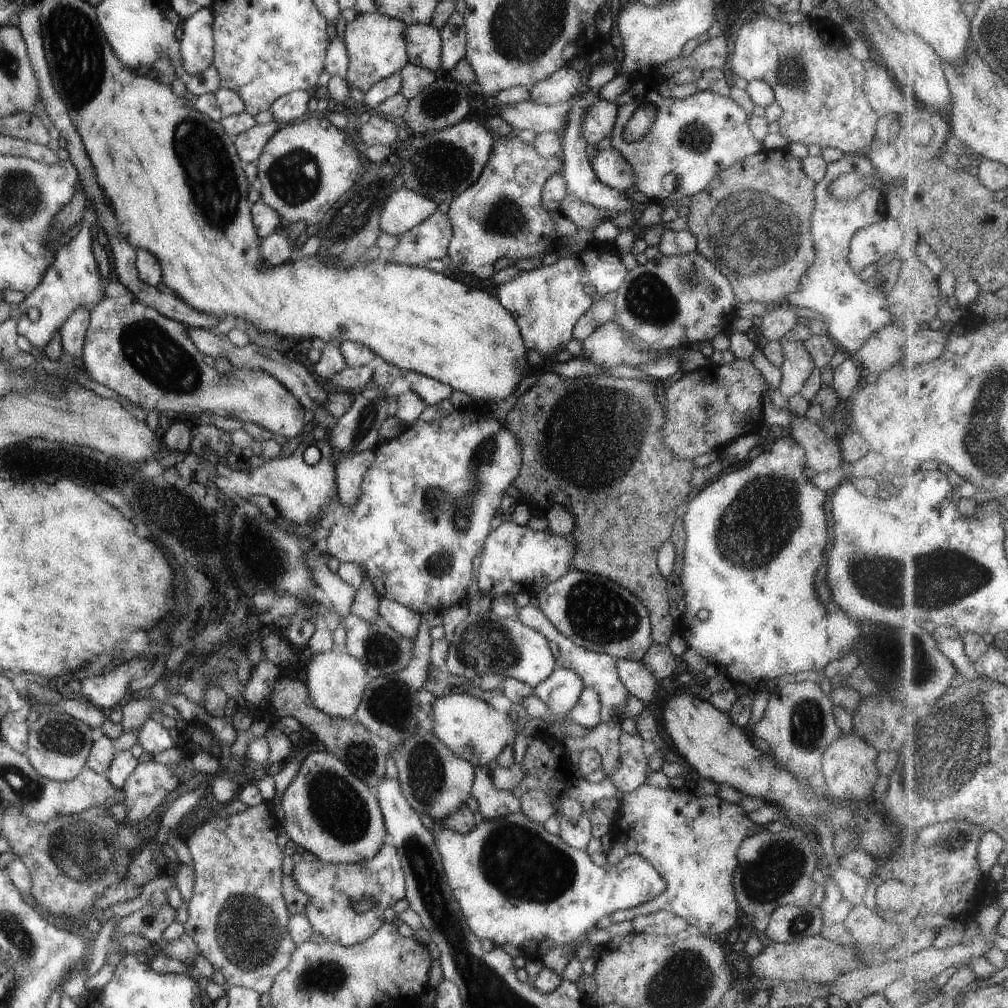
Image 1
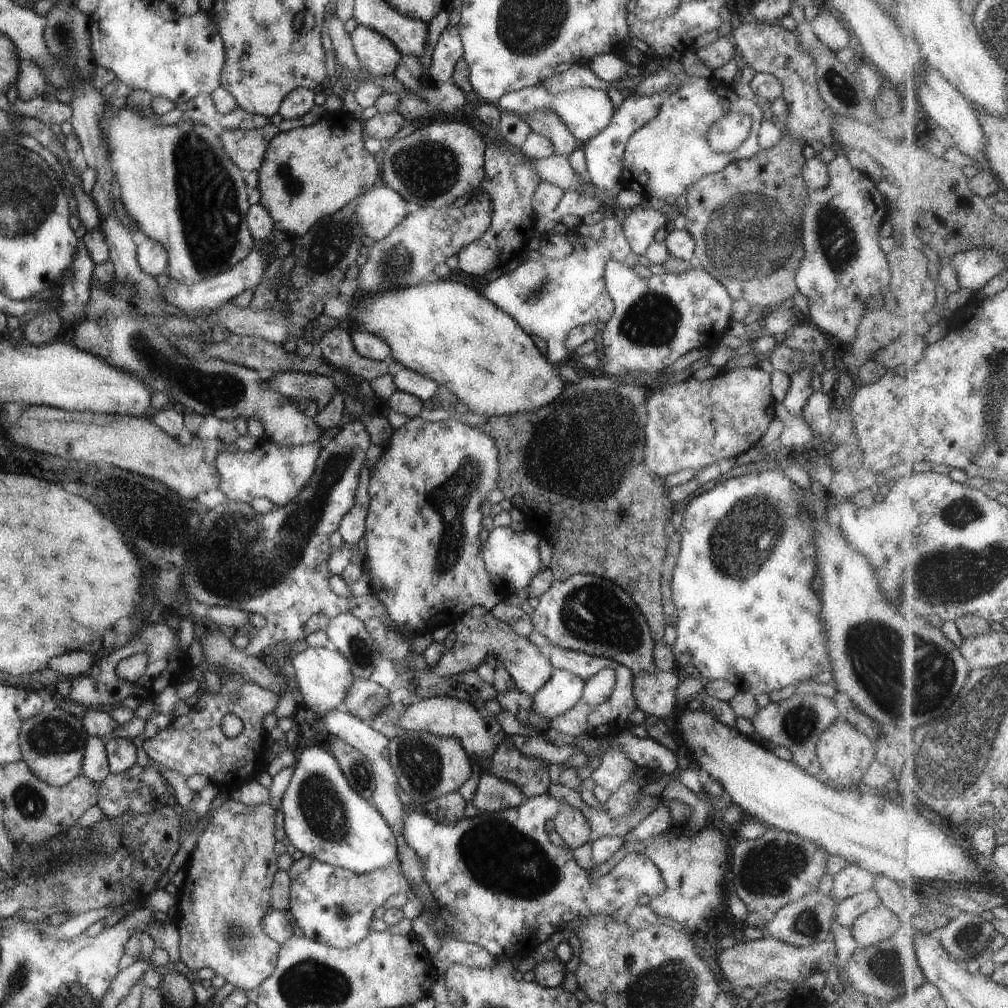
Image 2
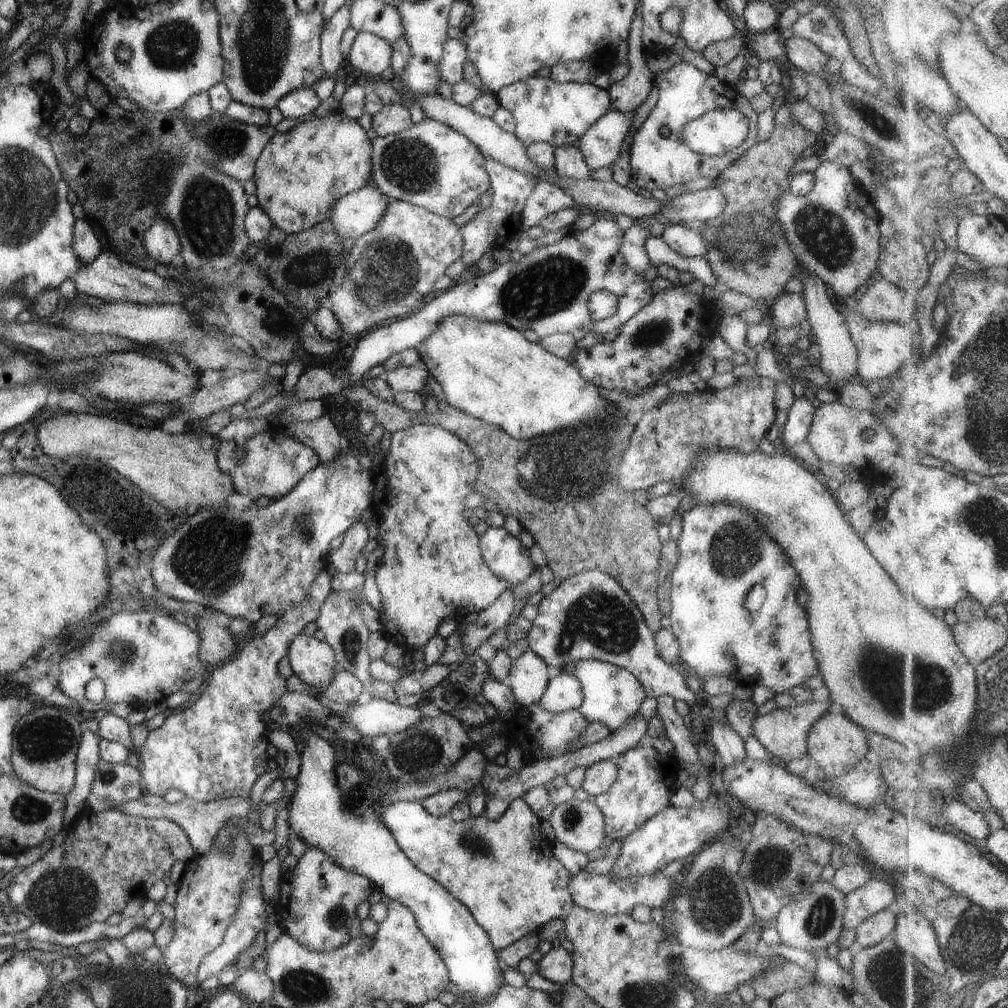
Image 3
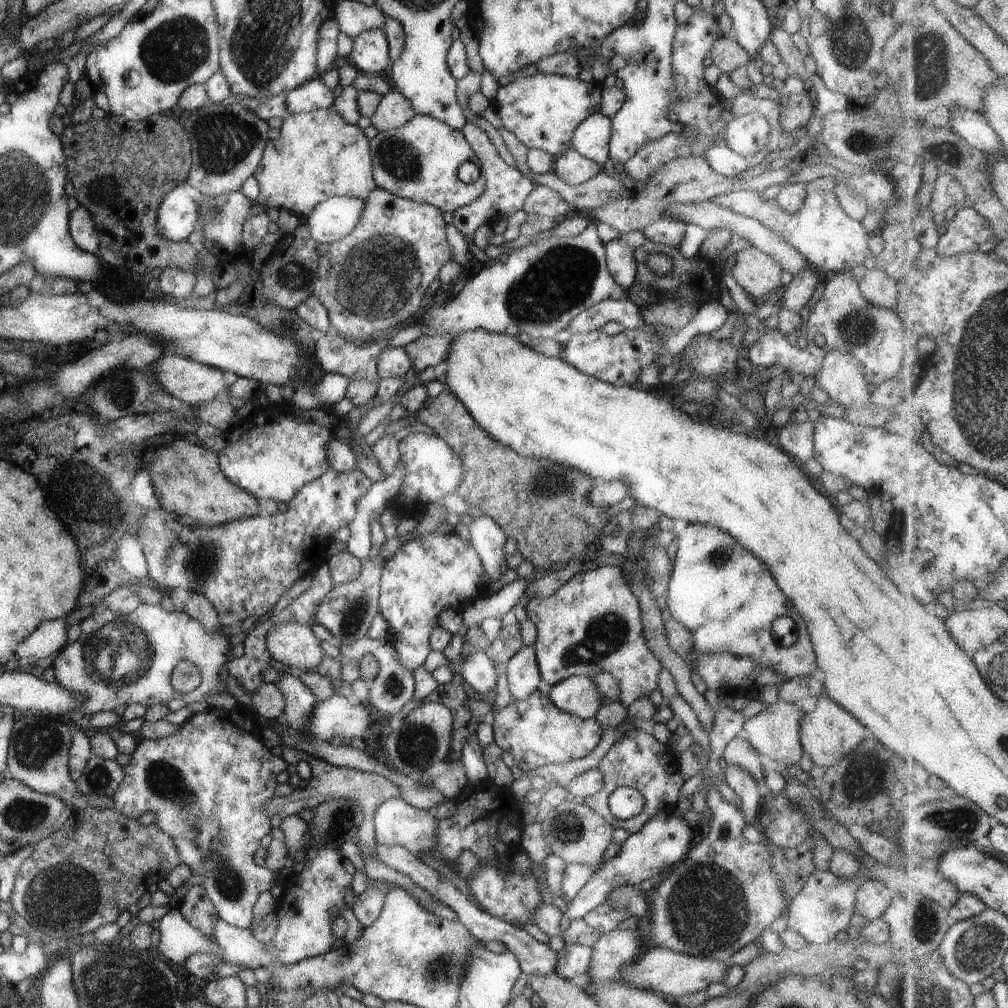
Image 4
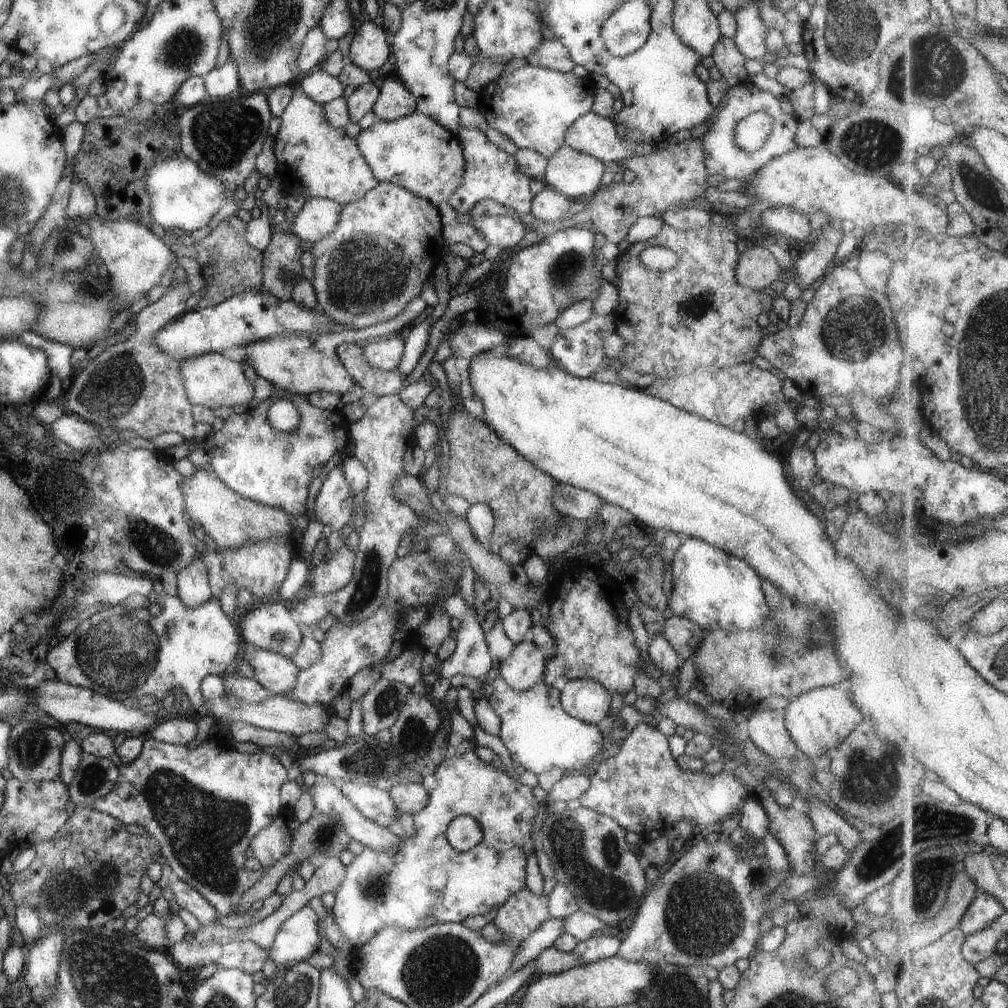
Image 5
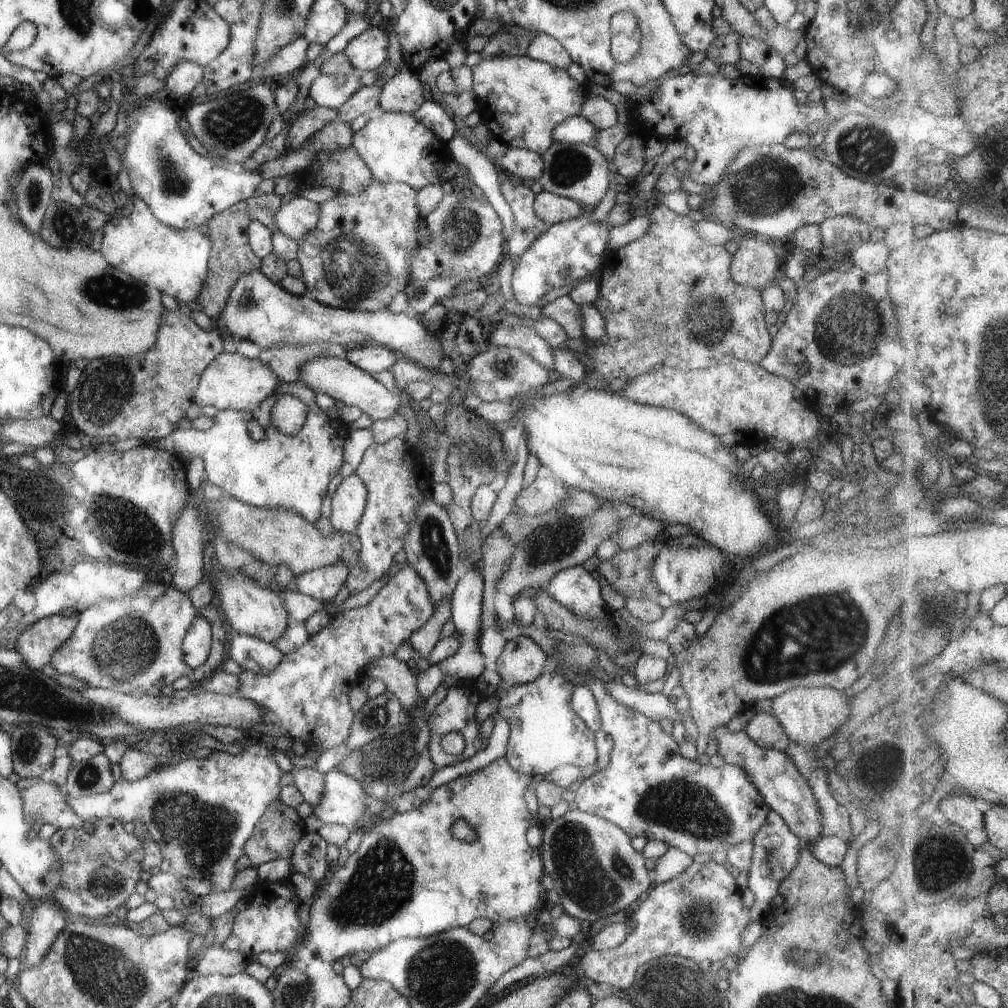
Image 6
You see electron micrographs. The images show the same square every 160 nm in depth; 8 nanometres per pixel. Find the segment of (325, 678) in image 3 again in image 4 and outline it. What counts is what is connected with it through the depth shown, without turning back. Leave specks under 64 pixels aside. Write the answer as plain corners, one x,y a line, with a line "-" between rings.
289,621
273,625
264,641
273,662
292,673
316,672
323,656
308,623

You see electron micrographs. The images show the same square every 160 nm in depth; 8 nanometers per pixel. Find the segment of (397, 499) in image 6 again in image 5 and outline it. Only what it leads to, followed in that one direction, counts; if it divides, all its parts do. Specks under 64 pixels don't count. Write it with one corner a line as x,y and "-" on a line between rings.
396,393
376,398
371,406
347,428
353,456
366,468
368,477
363,496
364,521
355,532
358,536
357,552
350,581
335,592
307,596
290,604
296,623
315,626
324,616
332,616
345,626
353,626
365,620
376,608
386,602
386,574
395,560
395,549
401,534
408,526
420,528
415,514
406,504
392,495
392,480
402,472
403,453
413,444
413,411
399,400

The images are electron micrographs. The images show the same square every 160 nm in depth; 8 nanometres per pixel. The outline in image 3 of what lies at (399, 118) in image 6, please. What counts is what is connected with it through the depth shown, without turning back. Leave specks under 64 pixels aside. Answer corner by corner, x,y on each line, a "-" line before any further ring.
427,116
401,132
377,136
370,146
370,185
386,198
425,208
445,219
459,220
473,209
481,194
487,194
484,157
477,146
461,132

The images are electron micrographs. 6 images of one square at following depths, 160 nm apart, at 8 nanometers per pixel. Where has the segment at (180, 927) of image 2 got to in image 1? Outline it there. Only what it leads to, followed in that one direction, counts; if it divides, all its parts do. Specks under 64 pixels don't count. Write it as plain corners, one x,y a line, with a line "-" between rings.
263,801
258,805
248,807
247,810
236,811
233,812
233,814
226,814
224,816
215,815
205,821
200,827
197,827
196,830
193,830
193,832
187,836
187,840
184,840
191,855
191,864
193,870
195,870
195,878
192,885
192,896
186,902
187,919
181,925
182,932
191,938
194,945
197,946
198,956
203,957
215,971
219,971
224,976
224,982
227,982
230,987
239,985
257,991
259,994
263,994
263,992
267,992
267,990
270,989
275,975
285,968
285,965
290,959
291,952
293,952
293,949
297,946
290,939
289,933
286,931
290,914
285,906
280,887
282,881
280,864
283,852
275,845
275,838
277,838
277,834
280,830
280,820
271,810
269,803

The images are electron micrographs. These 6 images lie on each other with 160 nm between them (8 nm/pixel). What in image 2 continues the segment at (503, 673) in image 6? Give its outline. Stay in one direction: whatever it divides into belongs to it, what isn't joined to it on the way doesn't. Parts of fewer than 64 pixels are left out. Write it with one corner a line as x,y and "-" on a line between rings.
487,611
484,615
476,618
459,617
457,621
454,622
452,632
455,635
453,638
453,646
449,650
445,651
440,660
437,660
436,664
429,667
428,673
431,676
437,676
437,678
445,678
447,676
454,676
455,674
461,674
461,672
468,672
469,670
474,670
485,656
495,657
497,663
501,662
501,665
507,673
509,674
509,679
513,682
513,688
517,692
533,696
547,680
549,680
552,674
552,667
549,664
548,659
545,658
534,646
527,640
527,638
519,638
514,634
509,626
501,623
497,618
494,618

